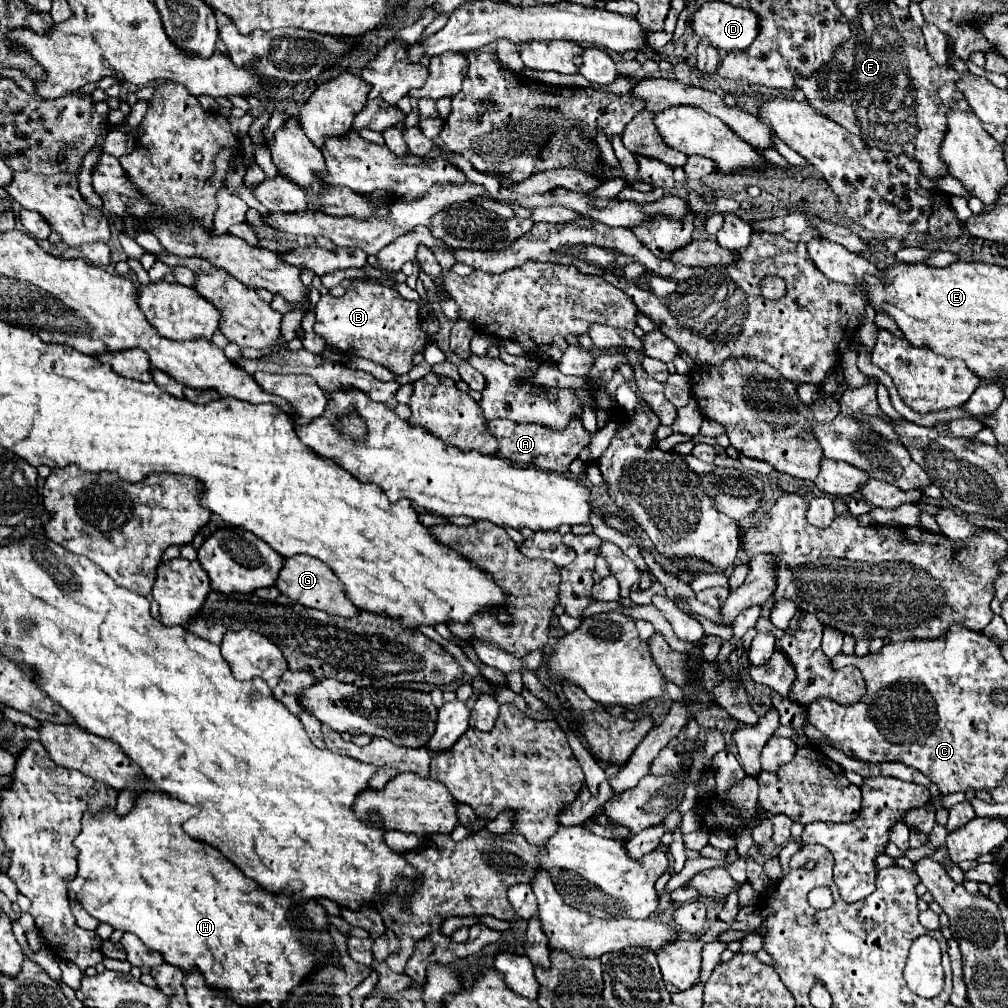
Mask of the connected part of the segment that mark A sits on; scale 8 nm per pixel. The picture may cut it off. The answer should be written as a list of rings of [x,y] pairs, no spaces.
[[[575,418],[563,432],[547,432],[547,428],[539,428],[539,424],[511,424],[509,420],[491,420],[489,428],[491,434],[499,440],[499,454],[505,460],[515,466],[533,466],[545,472],[567,472],[569,464],[591,440],[591,434],[585,432],[579,418]]]

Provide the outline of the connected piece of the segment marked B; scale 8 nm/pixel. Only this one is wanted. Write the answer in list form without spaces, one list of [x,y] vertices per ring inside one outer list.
[[[355,280],[341,298],[323,294],[317,302],[315,314],[317,322],[313,332],[329,346],[337,346],[345,354],[381,364],[397,376],[411,370],[411,358],[423,352],[425,344],[429,342],[429,334],[421,330],[417,302],[409,302],[393,288],[385,288],[381,284]]]

